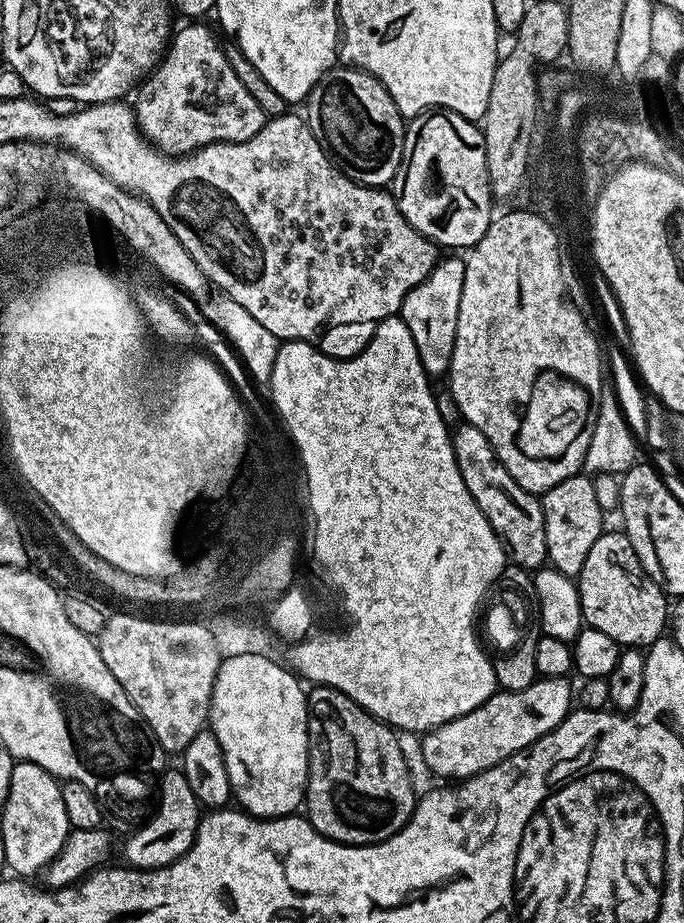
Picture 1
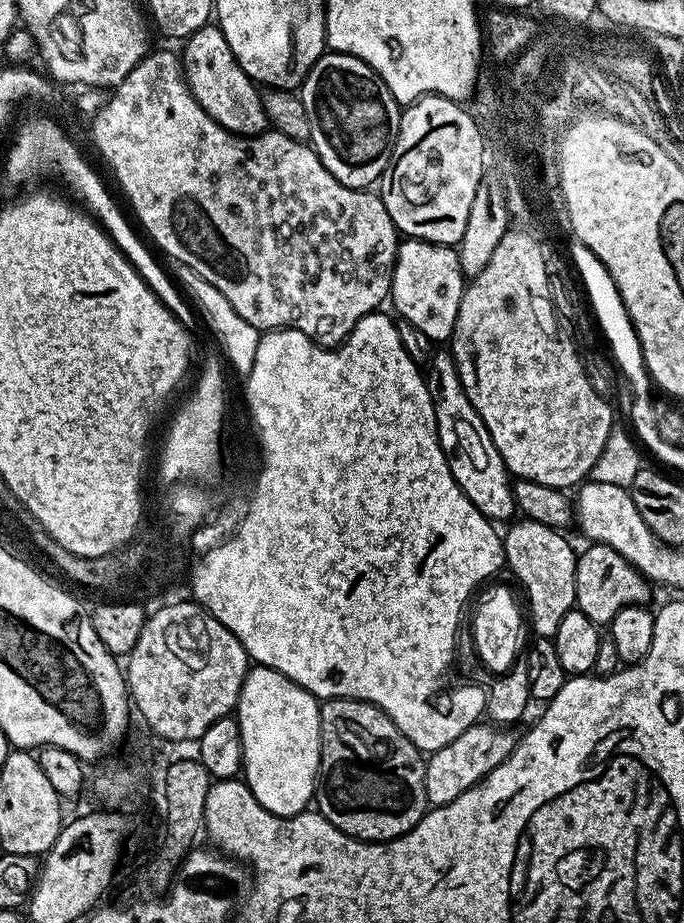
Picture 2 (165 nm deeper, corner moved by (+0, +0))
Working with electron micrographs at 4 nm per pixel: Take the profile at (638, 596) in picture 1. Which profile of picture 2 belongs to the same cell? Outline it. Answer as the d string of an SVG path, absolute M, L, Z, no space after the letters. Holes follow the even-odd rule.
M595 542L587 545L585 552L581 551L576 558L576 602L586 618L597 626L606 626L614 618L618 610L627 604L647 605L649 581L645 580L642 573L633 564L626 562L618 550L605 544Z

